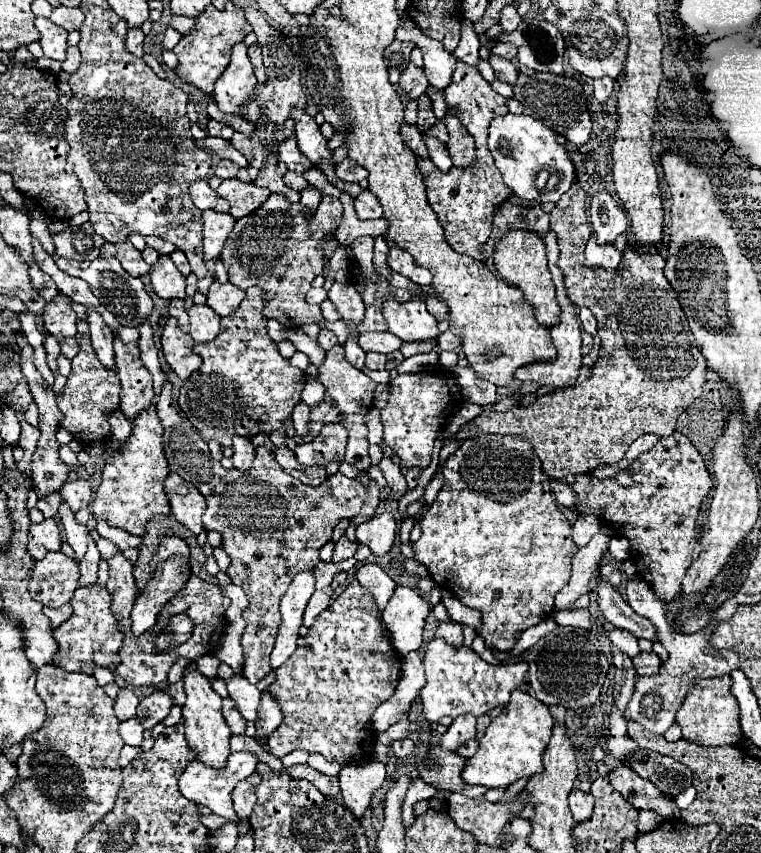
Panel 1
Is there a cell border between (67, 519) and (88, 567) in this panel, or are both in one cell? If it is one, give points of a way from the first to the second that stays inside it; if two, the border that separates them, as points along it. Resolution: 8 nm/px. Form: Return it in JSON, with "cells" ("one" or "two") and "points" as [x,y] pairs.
{"cells":"two","points":[[79,562],[81,561],[81,559],[83,559],[83,557],[85,557],[85,553],[87,552],[89,534]]}

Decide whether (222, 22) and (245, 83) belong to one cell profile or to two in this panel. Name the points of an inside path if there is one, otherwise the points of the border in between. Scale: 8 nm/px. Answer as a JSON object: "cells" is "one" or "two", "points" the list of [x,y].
{"cells":"two","points":[[212,94],[217,79],[224,74],[225,69],[229,66],[233,47],[237,43],[243,42]]}

